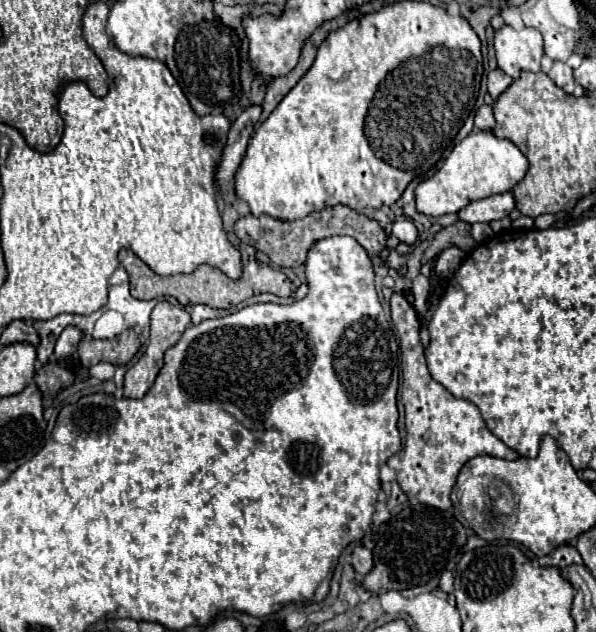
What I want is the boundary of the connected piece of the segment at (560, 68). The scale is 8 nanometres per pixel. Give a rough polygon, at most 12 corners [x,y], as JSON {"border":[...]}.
{"border":[[553,62],[549,78],[573,94],[573,70],[565,62]]}

